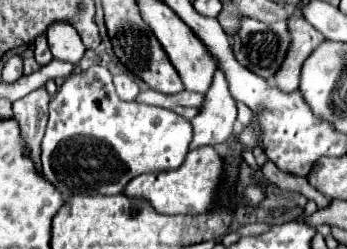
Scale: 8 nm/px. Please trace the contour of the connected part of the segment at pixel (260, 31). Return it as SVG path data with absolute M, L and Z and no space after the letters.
M244 18L240 32L234 36L236 60L266 80L278 72L288 48L290 30L286 22L264 24Z

